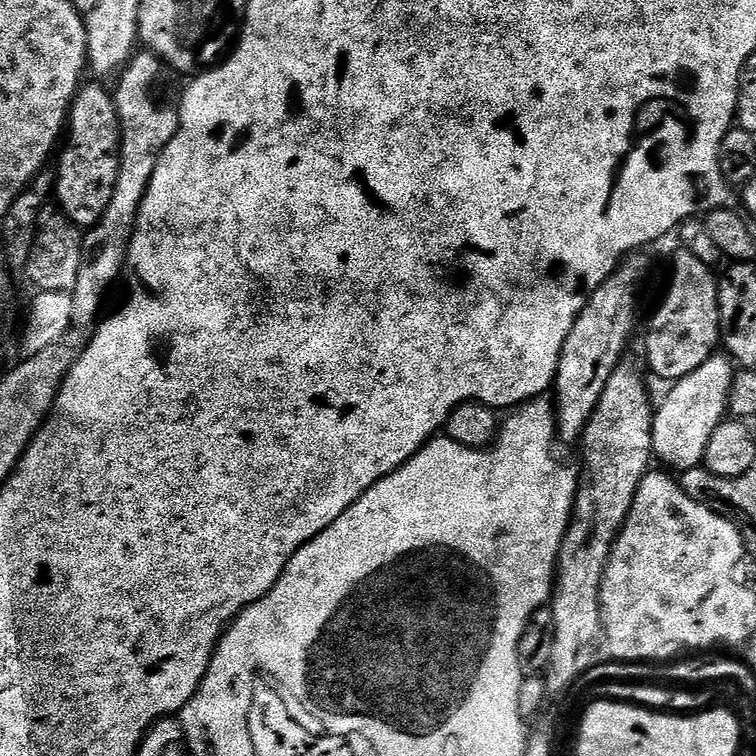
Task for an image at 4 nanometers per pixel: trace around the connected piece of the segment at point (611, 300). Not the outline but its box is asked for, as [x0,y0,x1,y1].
[554,254,644,444]

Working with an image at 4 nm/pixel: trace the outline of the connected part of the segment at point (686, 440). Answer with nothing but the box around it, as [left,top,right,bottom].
[652,354,734,472]

